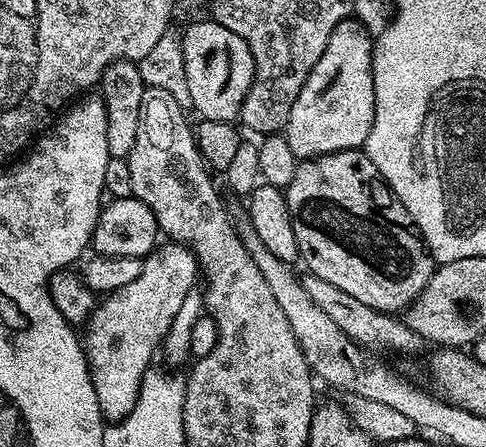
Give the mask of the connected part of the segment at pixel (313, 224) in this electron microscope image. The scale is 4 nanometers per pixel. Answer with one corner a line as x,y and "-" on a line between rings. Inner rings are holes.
362,149
342,150
300,161
285,193
299,245
299,258
314,277
333,284
333,288
341,288
341,292
349,292
353,300
361,300
361,304
369,308
393,315
406,311
429,284
437,263
409,212
401,200
395,198
381,172
377,172
377,164
373,164

